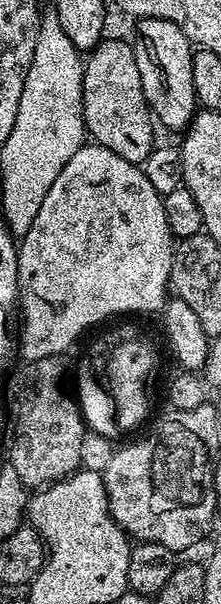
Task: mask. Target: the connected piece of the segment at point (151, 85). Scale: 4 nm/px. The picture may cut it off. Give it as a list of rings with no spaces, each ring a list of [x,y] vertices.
[[[142,18],[138,24],[139,41],[134,41],[133,47],[147,107],[160,125],[163,123],[165,127],[172,128],[176,134],[182,133],[190,128],[197,111],[193,88],[195,52],[191,39],[183,33],[181,26],[165,22],[165,18]]]

